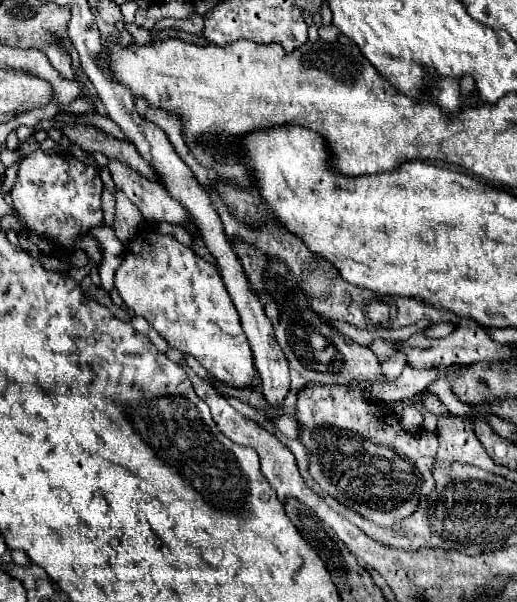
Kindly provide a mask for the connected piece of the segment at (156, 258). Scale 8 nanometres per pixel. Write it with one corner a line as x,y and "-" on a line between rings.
141,233
137,237
127,255
123,257
123,263
115,271
115,289
127,309
131,309
135,315
141,315
149,321
149,325
175,349
195,357
215,379
229,387
245,389
255,377
255,365
253,365
253,353
247,343
247,337
241,329
239,315
235,311
235,305
221,281
219,269
205,259
197,257
189,247
177,243
173,237
161,237
155,233

